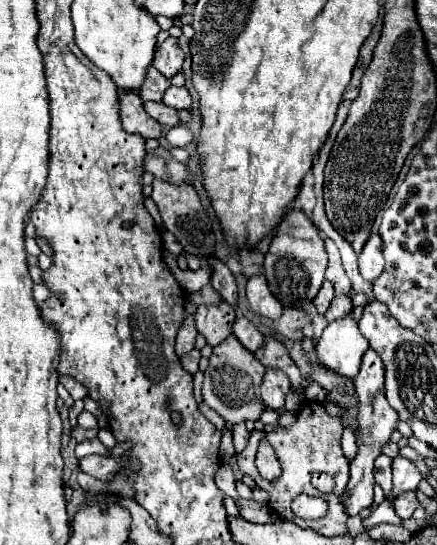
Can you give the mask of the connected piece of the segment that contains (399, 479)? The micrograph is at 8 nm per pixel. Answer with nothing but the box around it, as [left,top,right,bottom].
[387,457,421,503]

